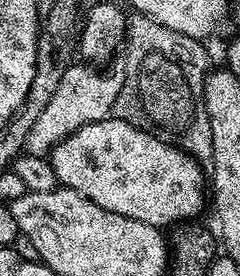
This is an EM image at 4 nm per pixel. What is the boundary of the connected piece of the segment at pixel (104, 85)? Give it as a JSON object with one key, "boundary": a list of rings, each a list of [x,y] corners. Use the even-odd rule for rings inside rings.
{"boundary":[[[73,63],[61,75],[61,83],[57,83],[57,91],[53,91],[53,99],[49,99],[41,115],[37,115],[37,123],[29,130],[29,135],[23,144],[26,152],[47,157],[55,149],[61,139],[73,135],[86,125],[105,121],[111,117],[113,103],[117,103],[117,95],[121,95],[123,86],[123,70],[115,67],[99,68],[86,63]],[[104,72],[104,73],[103,73]]]}

